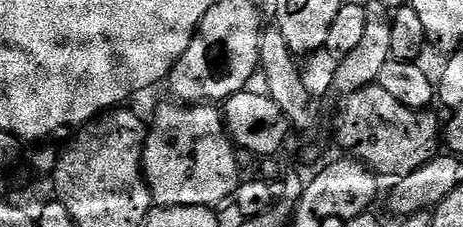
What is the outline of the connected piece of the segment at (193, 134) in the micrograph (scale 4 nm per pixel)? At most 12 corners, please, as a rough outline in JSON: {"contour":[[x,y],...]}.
{"contour":[[167,101],[144,140],[153,204],[219,208],[242,182],[221,108]]}

